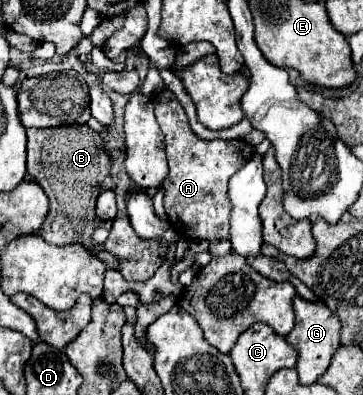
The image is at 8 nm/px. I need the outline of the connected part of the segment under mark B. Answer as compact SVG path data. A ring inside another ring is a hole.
M70 125L70 131L26 131L28 133L28 173L36 177L46 191L50 211L36 235L46 243L82 243L92 247L110 269L118 269L118 261L102 251L100 245L90 243L90 235L96 229L96 199L100 195L100 183L110 175L112 159L104 147L102 137L88 125Z

